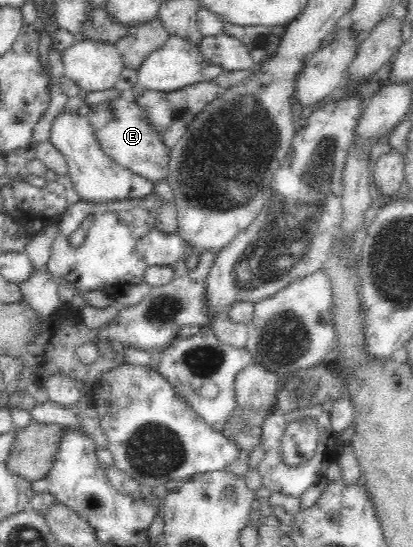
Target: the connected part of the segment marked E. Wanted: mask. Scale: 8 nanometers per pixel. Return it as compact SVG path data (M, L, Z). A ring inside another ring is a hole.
M119 92L116 98L108 98L108 101L92 107L86 117L102 150L109 154L114 162L152 182L167 179L171 150L162 139L162 133L156 131L149 122L148 114L137 105L137 98L124 98L124 94Z

